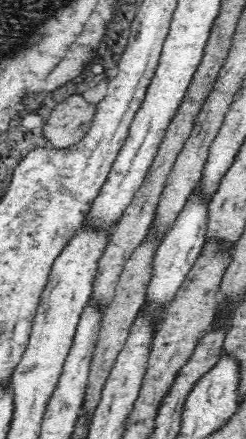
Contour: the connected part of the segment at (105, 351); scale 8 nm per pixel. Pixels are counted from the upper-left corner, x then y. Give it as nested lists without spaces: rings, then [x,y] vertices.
[[[151,226],[148,233],[144,236],[142,243],[139,244],[127,259],[119,280],[117,281],[114,297],[111,298],[105,308],[103,328],[99,330],[99,341],[90,367],[87,388],[85,388],[83,411],[88,410],[92,416],[94,415],[95,408],[97,408],[97,404],[99,404],[104,382],[107,381],[107,376],[111,374],[119,352],[123,350],[123,346],[125,346],[125,342],[127,342],[131,325],[137,316],[138,310],[140,306],[146,302],[147,286],[151,284],[153,268],[155,268],[155,252],[157,252],[157,248],[159,248],[162,239],[163,238],[159,239],[159,237],[155,235],[153,226]]]

